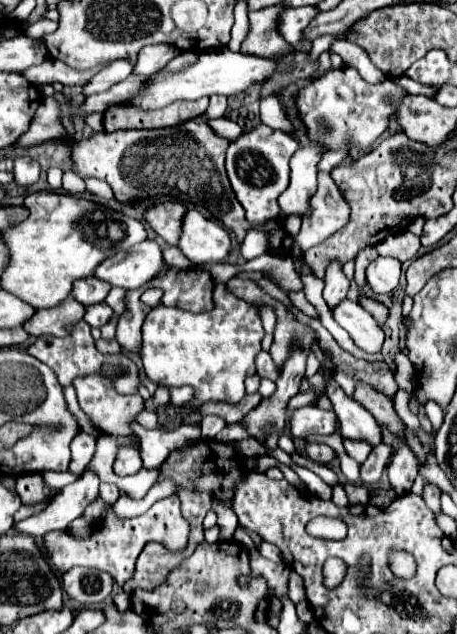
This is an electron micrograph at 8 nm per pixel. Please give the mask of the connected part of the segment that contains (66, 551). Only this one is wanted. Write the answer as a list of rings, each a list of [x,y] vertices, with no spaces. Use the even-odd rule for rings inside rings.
[[[170,495],[166,499],[156,501],[144,515],[134,519],[118,519],[110,509],[108,517],[84,541],[68,537],[68,531],[52,531],[44,535],[44,545],[46,551],[50,553],[52,567],[60,575],[80,565],[110,573],[112,579],[122,587],[128,579],[132,579],[136,557],[140,555],[140,549],[144,549],[146,543],[156,541],[169,547],[170,551],[184,551],[184,547],[188,545],[188,533],[190,533],[190,523],[180,513],[180,499],[176,495]]]

